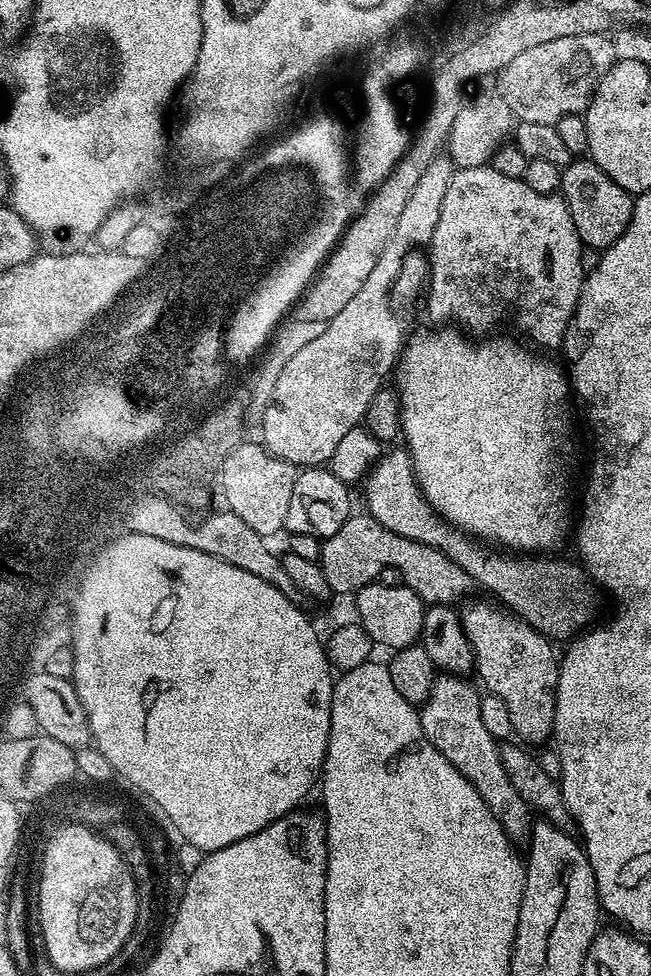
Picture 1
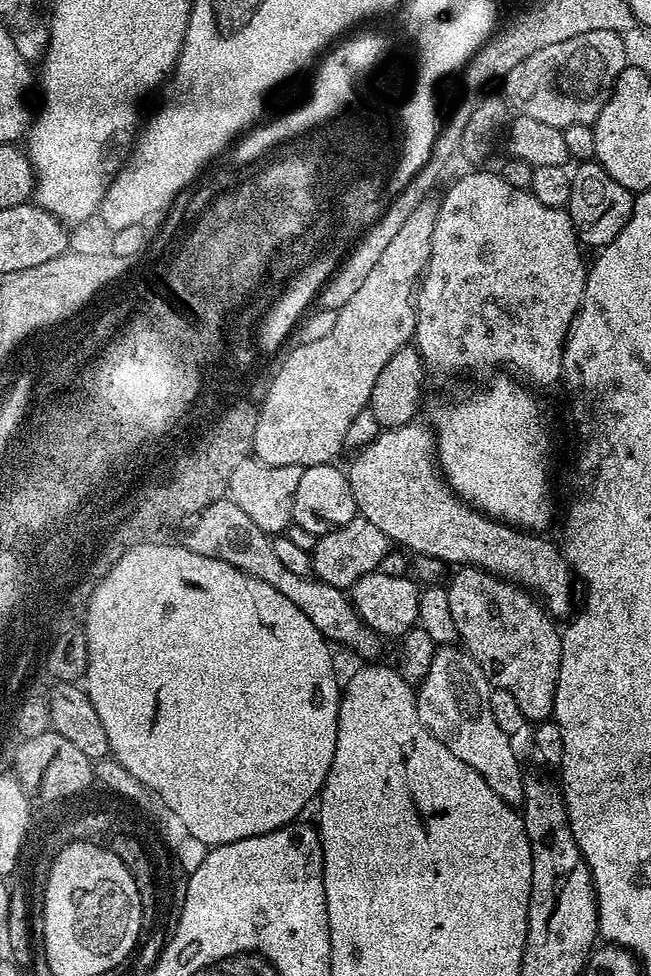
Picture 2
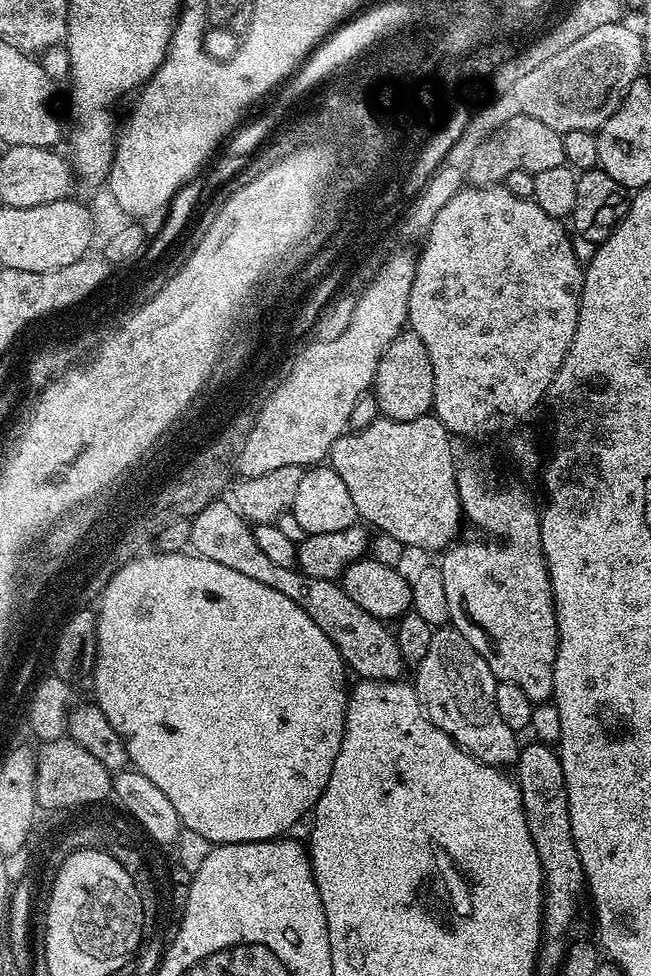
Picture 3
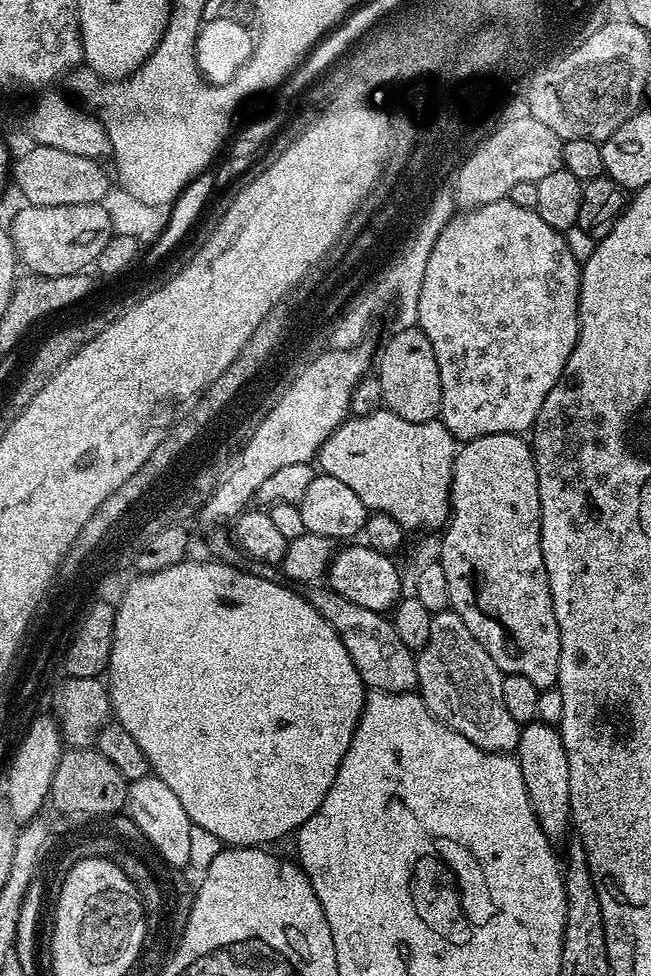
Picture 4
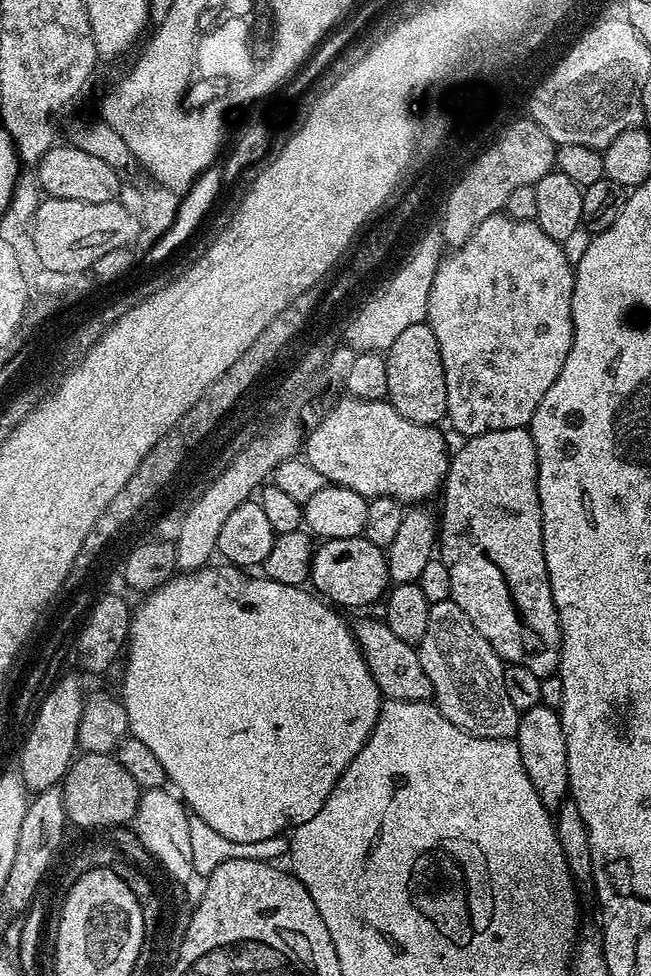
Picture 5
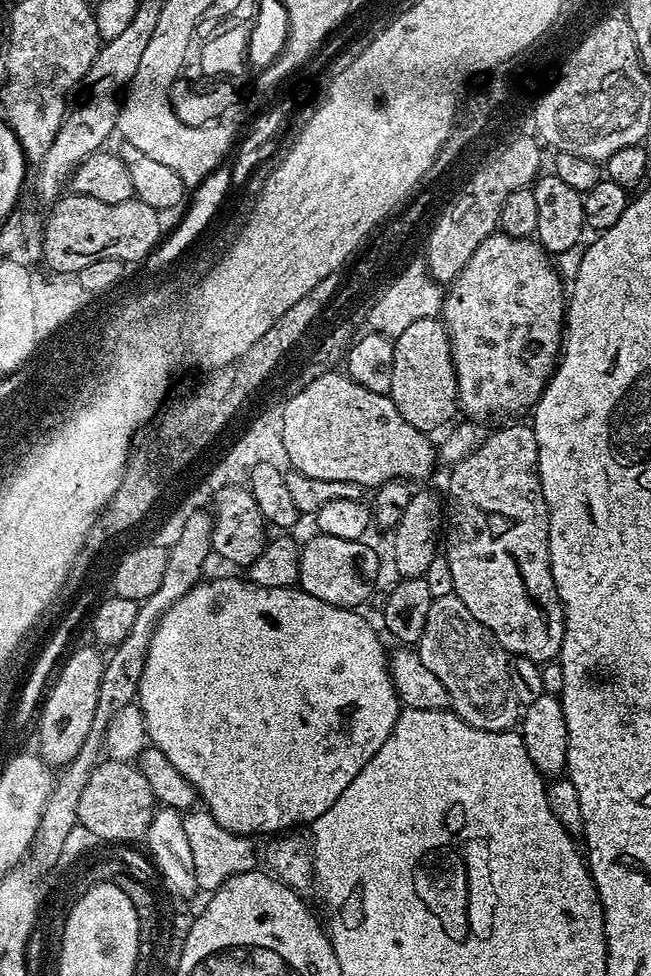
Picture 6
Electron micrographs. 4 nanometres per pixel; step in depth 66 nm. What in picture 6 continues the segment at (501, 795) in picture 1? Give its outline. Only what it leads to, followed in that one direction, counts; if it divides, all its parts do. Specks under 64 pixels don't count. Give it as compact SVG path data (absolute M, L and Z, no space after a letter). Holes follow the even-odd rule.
M453 594L433 599L418 651L422 666L432 671L434 678L442 678L448 691L448 703L455 715L480 730L506 732L517 727L522 705L514 694L514 686L510 686L509 653L504 651L494 634L490 634L490 630L466 610L462 598Z

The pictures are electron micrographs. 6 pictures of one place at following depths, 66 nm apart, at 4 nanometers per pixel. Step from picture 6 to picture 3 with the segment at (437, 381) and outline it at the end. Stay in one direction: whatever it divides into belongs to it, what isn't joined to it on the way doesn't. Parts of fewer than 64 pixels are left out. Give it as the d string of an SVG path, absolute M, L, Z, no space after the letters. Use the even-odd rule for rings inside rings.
M411 330L399 332L394 342L378 362L374 395L380 407L380 416L398 422L410 422L432 412L434 403L434 370L426 354L422 338Z

